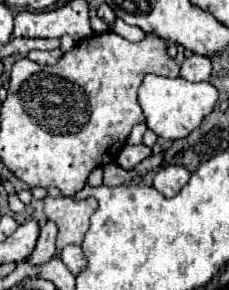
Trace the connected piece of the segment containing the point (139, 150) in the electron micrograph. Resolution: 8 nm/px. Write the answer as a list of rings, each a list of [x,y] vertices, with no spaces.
[[[124,145],[122,151],[118,153],[116,157],[116,163],[122,167],[122,169],[132,169],[136,167],[142,159],[150,157],[152,155],[152,149],[146,147],[146,145]]]

